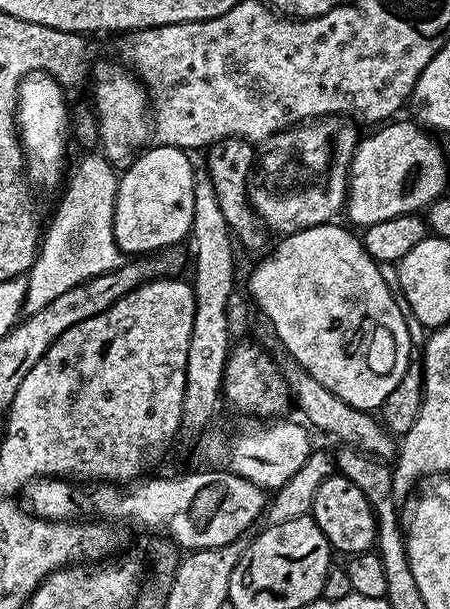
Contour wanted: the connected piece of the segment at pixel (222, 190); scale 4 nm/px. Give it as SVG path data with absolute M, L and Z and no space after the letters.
M243 137L222 139L211 144L208 153L208 164L206 164L208 177L214 185L214 195L218 199L218 206L222 209L226 225L229 226L235 242L248 251L261 250L260 252L263 252L264 242L270 238L270 235L264 223L257 217L256 210L248 202L248 178L252 172L252 164L256 161L253 144Z

